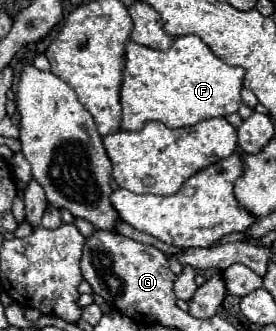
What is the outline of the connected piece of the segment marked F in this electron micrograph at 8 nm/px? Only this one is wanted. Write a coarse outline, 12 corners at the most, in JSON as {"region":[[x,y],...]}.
{"region":[[196,35],[128,41],[120,127],[170,129],[240,107],[244,69]]}

